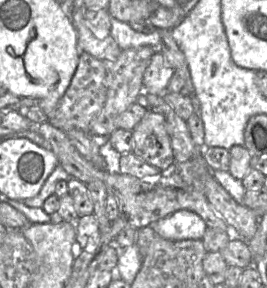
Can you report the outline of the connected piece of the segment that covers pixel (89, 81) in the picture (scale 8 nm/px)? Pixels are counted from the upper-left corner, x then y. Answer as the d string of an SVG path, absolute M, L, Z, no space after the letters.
M82 52L70 85L59 100L23 97L20 100L18 111L24 112L31 107L38 107L47 115L48 122L56 128L61 130L80 129L85 133L90 133L90 124L101 112L106 98L106 71L103 62L89 53Z

